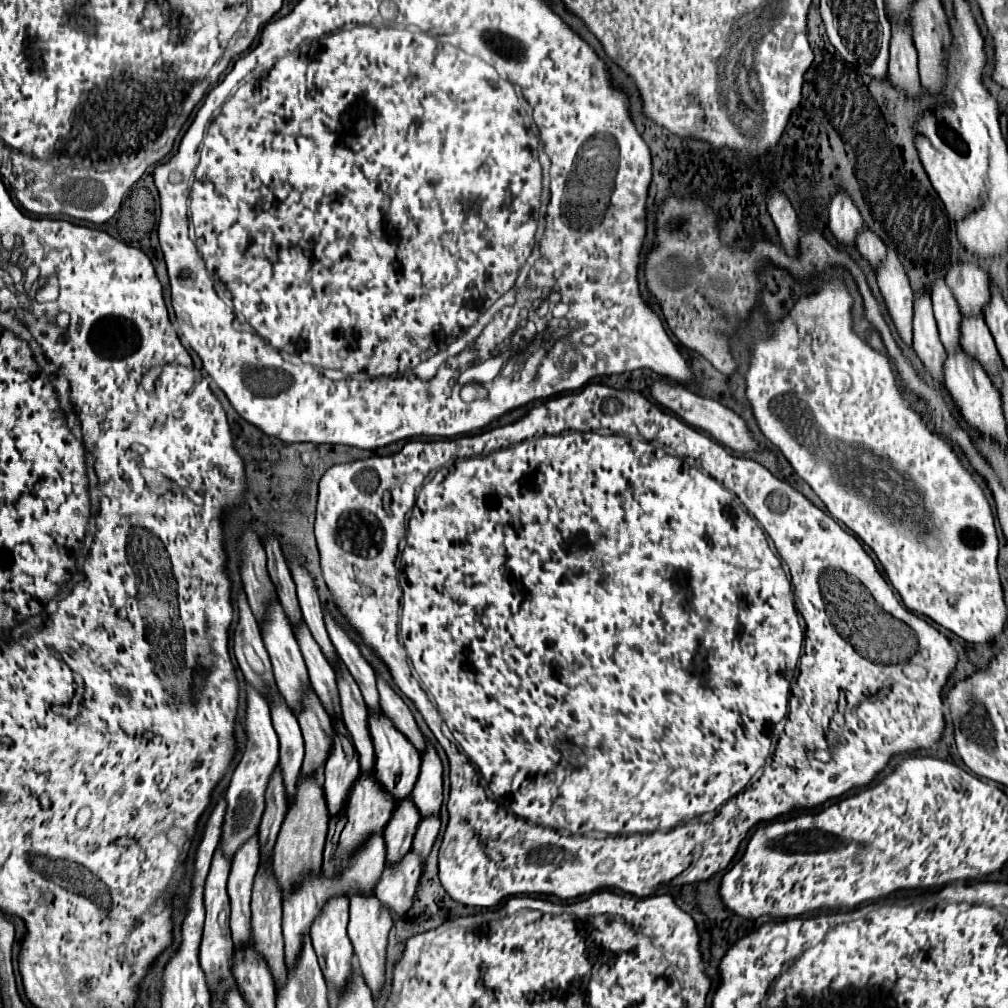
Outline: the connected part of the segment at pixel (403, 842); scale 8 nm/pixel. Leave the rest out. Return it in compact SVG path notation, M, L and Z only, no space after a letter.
M403 798L403 802L395 804L393 816L385 826L389 862L397 862L405 852L411 850L411 842L413 842L419 820L421 820L421 814L417 806L411 802L411 798Z

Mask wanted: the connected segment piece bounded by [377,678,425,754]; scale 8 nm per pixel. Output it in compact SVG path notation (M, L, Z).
M377 678L377 690L379 690L379 706L381 706L381 710L395 722L395 726L399 730L403 730L403 734L407 734L407 738L423 754L425 738L423 738L423 734L421 734L421 730L419 730L419 726L415 722L415 716L413 716L411 708L403 700L403 696L385 678Z

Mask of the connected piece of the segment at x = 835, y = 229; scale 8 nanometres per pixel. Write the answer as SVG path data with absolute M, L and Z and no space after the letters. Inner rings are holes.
M837 190L829 206L829 228L843 244L855 244L855 236L863 226L863 218L853 198L845 190Z

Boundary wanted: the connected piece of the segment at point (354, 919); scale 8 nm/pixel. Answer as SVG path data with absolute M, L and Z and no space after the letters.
M357 890L357 892L351 892L349 900L351 900L349 938L351 938L351 944L355 948L359 970L363 974L365 982L369 984L373 998L377 998L377 994L383 986L383 978L385 978L385 946L387 946L387 934L393 926L393 918L389 914L387 904L383 904L375 894L365 894L365 892Z

